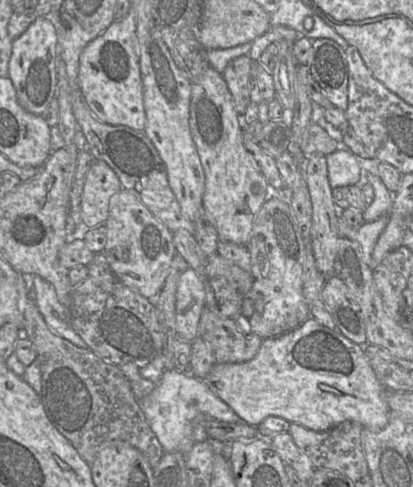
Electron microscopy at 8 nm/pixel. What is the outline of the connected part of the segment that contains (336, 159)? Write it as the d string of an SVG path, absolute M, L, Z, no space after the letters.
M337 149L335 152L326 155L326 160L328 178L333 189L347 185L360 187L368 183L366 177L361 175L362 167L359 157L354 154Z

